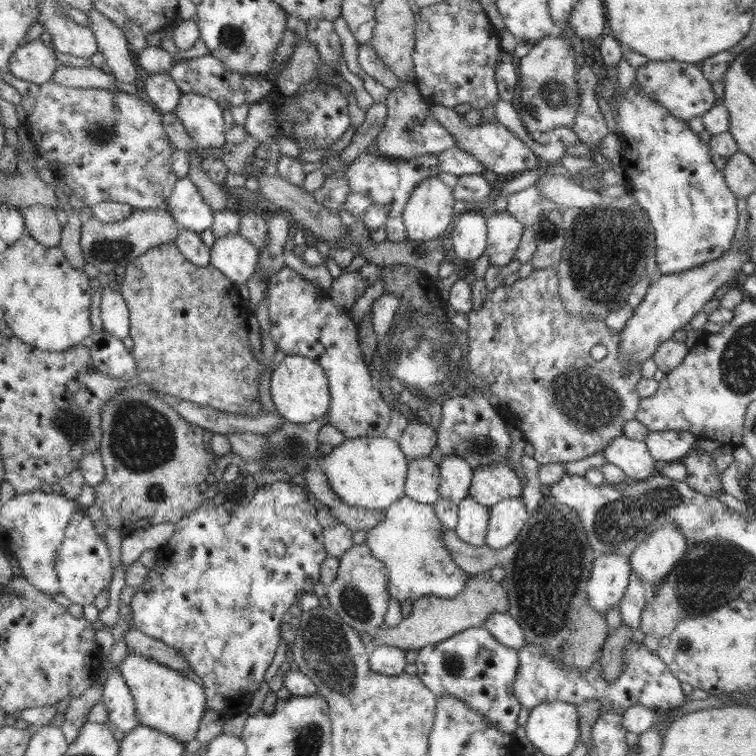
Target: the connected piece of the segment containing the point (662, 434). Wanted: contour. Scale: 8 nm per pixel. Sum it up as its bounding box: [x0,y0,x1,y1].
[643,430,698,462]

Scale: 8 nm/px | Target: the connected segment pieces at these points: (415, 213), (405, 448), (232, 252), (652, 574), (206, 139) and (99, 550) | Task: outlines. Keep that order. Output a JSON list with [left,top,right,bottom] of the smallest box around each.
[[404,175,457,242],[397,419,437,461],[209,233,259,285],[630,523,689,585],[174,93,225,149],[54,508,114,607]]

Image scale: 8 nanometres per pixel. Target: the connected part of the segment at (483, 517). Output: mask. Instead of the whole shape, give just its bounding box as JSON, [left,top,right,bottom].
[455,494,490,546]

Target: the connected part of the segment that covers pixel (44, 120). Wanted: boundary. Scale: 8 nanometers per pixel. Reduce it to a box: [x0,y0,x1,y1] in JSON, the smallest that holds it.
[25,81,178,209]

